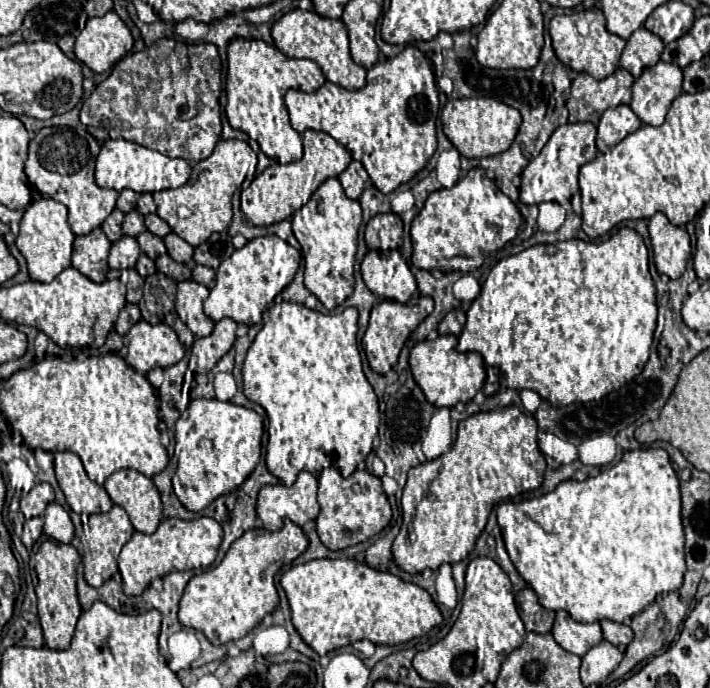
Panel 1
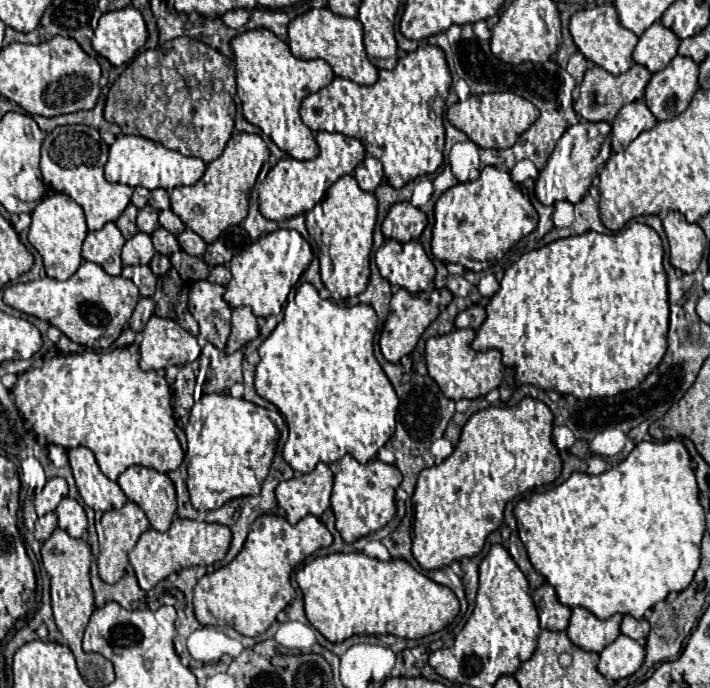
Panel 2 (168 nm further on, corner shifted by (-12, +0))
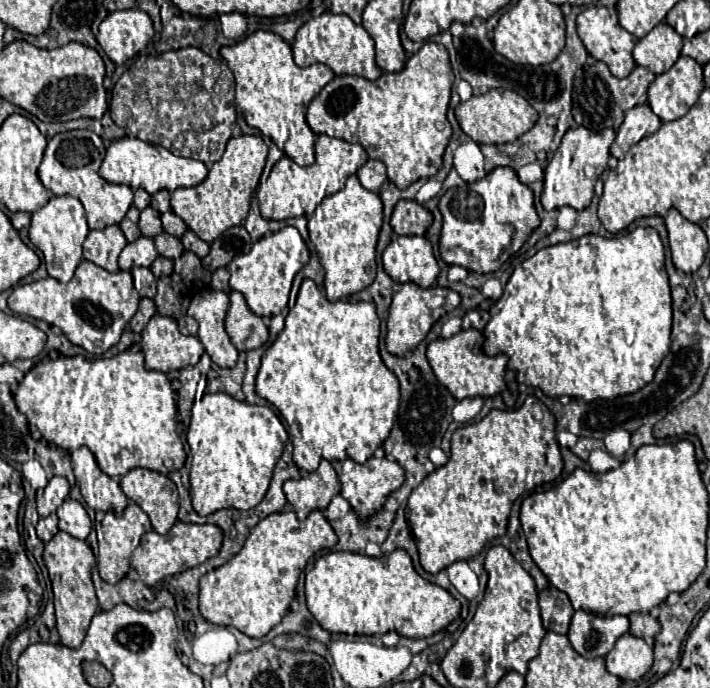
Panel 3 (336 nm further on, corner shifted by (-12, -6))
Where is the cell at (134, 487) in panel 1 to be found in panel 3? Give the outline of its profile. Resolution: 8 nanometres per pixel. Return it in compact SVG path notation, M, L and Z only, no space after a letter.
M134 468L120 478L120 488L148 514L158 534L170 532L178 518L178 490L168 476L148 468Z

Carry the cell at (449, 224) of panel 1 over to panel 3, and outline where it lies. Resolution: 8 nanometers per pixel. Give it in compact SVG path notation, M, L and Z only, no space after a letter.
M494 168L482 180L450 188L440 198L444 218L440 234L440 258L476 274L496 272L538 228L534 194L524 186L512 168Z

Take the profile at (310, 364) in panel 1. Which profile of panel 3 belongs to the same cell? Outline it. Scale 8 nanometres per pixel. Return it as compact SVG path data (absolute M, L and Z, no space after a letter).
M304 280L302 286L300 286L300 292L298 292L298 300L296 300L296 306L288 312L286 316L286 326L284 330L278 334L278 338L272 342L272 346L264 352L262 356L262 366L258 370L258 376L256 376L256 394L264 400L268 400L270 404L276 406L276 410L280 412L280 416L286 420L286 426L288 426L288 434L290 434L290 440L294 444L294 452L292 452L292 458L294 458L294 464L300 468L300 470L306 470L306 472L314 472L320 464L320 460L354 460L354 462L360 462L364 464L366 460L370 460L374 456L374 452L384 444L384 440L388 438L390 430L392 430L392 424L396 420L396 414L398 414L398 404L400 404L400 392L398 392L398 378L384 366L380 354L378 354L378 336L380 336L380 320L376 316L376 306L372 302L344 302L344 300L338 300L338 302L330 302L326 300L326 296L316 288L316 284L312 280Z

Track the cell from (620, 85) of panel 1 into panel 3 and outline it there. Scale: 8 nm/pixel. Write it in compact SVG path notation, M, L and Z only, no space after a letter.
M594 62L592 66L582 68L574 78L574 92L572 92L572 116L576 124L592 132L600 132L604 128L618 128L624 120L626 110L646 102L646 90L654 78L656 76L644 66L636 66L630 72L630 76L622 80L612 76L604 62Z

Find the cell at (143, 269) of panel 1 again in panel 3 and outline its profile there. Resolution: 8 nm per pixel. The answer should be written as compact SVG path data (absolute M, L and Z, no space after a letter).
M158 256L158 258L154 260L154 264L150 266L150 270L152 270L152 274L154 274L156 278L160 278L160 276L170 276L170 274L172 274L172 260Z

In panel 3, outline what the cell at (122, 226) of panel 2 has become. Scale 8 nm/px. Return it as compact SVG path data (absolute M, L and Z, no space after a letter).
M130 206L130 210L128 210L128 214L124 216L124 220L118 224L120 228L122 228L122 232L124 232L124 236L126 236L126 240L128 242L134 242L134 240L138 240L140 238L140 230L138 230L138 208L136 206Z

